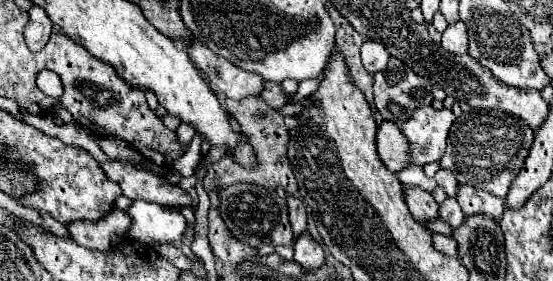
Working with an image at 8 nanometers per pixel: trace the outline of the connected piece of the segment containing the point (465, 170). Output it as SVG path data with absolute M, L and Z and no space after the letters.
M467 111L461 113L453 129L449 129L449 141L441 167L449 169L459 183L473 185L475 189L489 191L497 197L505 197L513 179L523 169L523 163L533 145L535 133L525 121L501 111Z

